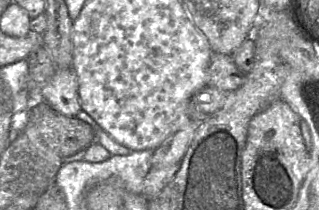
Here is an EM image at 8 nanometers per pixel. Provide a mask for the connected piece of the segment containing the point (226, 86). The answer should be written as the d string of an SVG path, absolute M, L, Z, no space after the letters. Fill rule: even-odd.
M212 52L208 66L208 85L231 93L244 83L246 75L237 67L232 55Z

